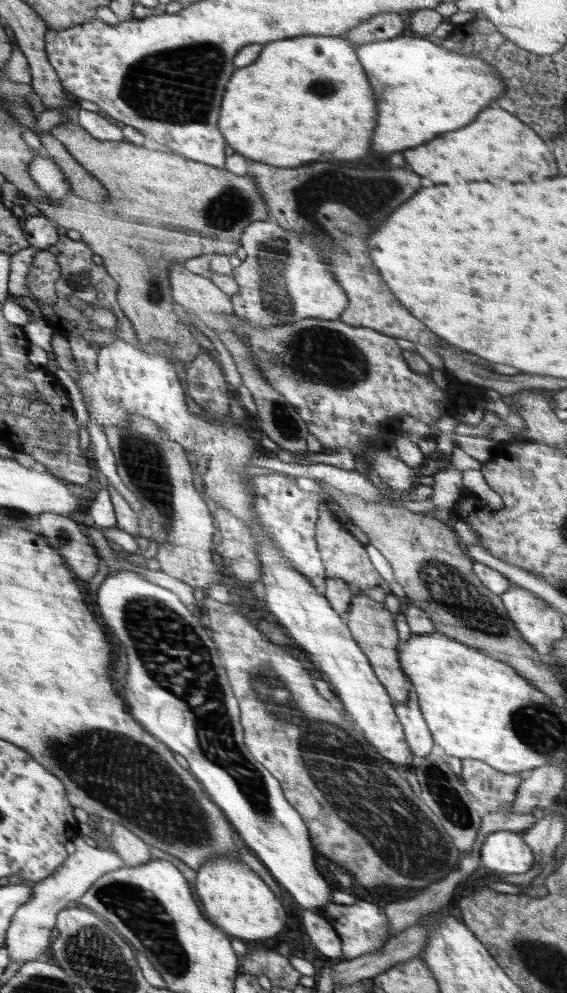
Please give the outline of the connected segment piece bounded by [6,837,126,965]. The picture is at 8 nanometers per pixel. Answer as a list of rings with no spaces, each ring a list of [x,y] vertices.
[[[82,837],[75,839],[77,853],[70,855],[68,861],[52,877],[33,887],[34,896],[28,904],[21,906],[9,930],[8,949],[11,962],[27,962],[43,959],[50,952],[50,944],[54,938],[54,928],[57,927],[59,914],[80,900],[100,880],[116,870],[126,867],[126,861],[117,850],[108,848],[92,848]]]

